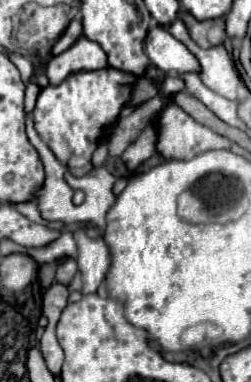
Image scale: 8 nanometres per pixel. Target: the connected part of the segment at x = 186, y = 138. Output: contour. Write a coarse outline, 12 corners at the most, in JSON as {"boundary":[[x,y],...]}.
{"boundary":[[178,105],[158,115],[156,149],[164,159],[192,159],[230,141]]}

